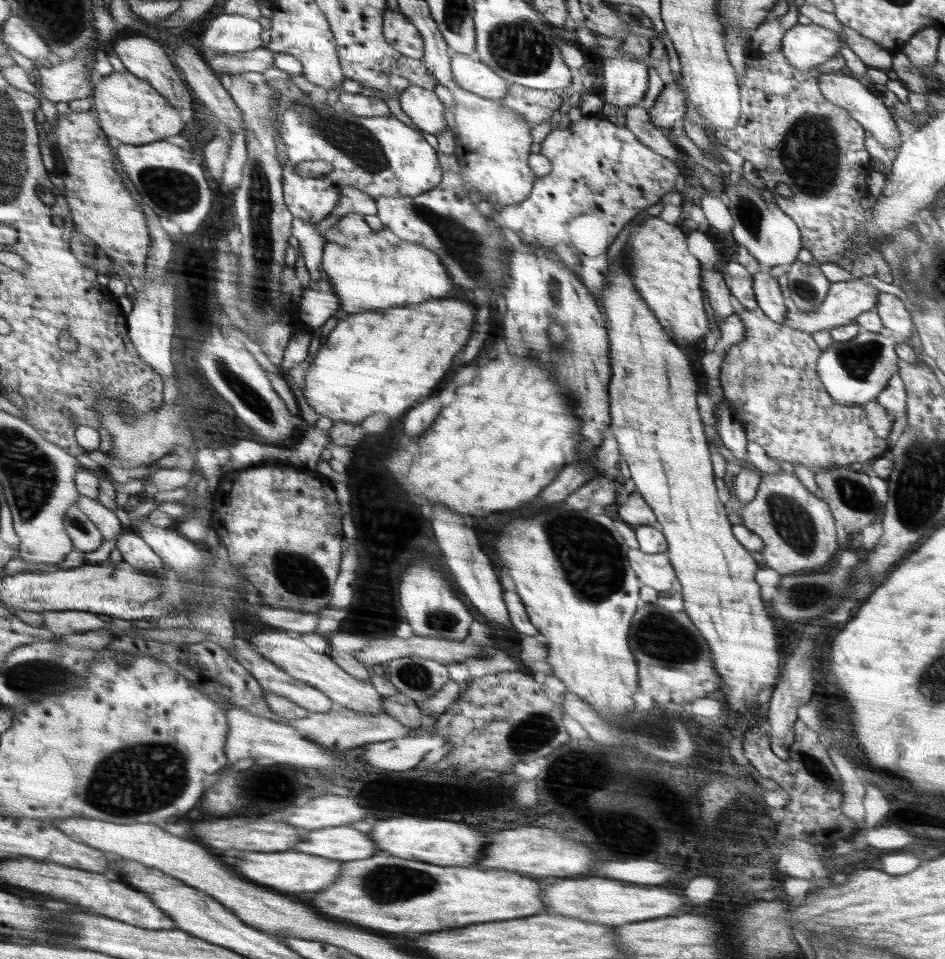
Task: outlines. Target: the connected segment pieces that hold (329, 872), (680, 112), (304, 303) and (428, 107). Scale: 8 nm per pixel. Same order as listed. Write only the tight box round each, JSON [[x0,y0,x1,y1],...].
[[234,852,342,892],[647,83,687,132],[300,275,342,330],[399,87,446,137]]

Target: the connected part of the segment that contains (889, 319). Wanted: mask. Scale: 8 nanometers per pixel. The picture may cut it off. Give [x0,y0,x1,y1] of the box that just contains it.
[873,292,913,338]

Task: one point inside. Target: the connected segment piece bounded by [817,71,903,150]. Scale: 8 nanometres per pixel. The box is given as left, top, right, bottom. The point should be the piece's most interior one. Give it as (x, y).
(842, 89)

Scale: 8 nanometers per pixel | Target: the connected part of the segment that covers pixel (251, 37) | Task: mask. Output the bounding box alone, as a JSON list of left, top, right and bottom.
[201,13,264,55]

